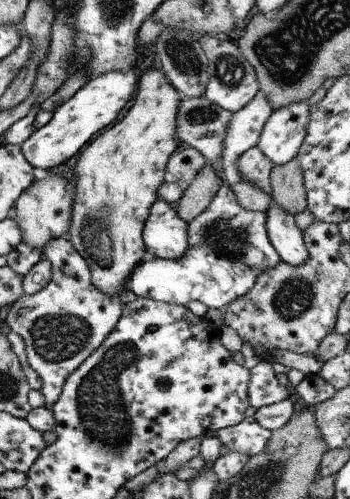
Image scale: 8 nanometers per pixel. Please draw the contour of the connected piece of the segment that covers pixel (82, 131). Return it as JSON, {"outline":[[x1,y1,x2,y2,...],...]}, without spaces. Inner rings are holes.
{"outline":[[134,69,114,70,100,74,96,78,88,78,86,84,68,100,53,111,50,122,34,131,34,134,22,145,23,156,33,168,50,171,70,160,81,152,91,141,92,136,114,120,118,120,124,106,131,104,132,94,138,87,138,75]]}

